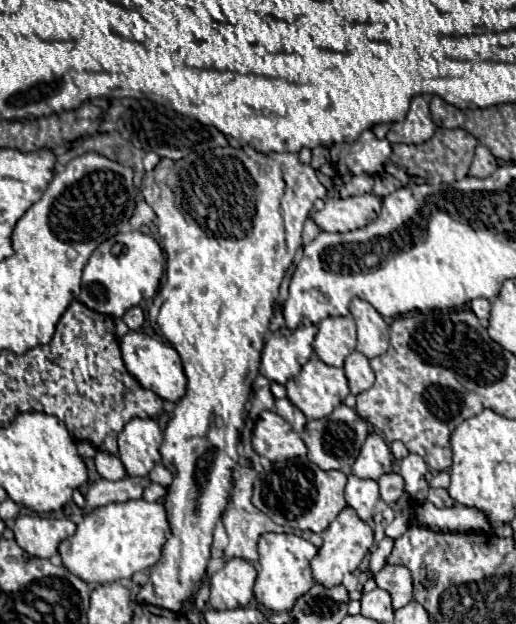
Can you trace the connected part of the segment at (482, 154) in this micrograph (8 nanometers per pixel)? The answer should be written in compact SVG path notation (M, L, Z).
M476 146L476 156L470 166L470 176L486 178L498 168L498 160L492 156L492 152L486 146Z

